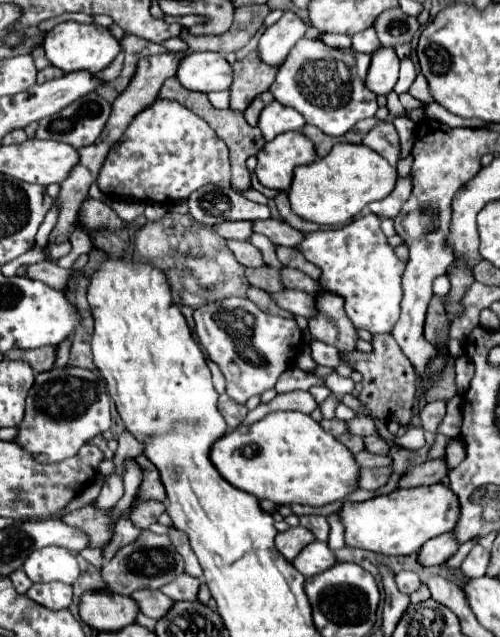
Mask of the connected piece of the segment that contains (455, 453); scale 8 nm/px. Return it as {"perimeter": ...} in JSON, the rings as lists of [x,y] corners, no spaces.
{"perimeter":[[[450,439],[448,445],[446,445],[446,453],[444,453],[444,459],[448,463],[448,469],[454,469],[458,467],[466,457],[466,449],[464,449],[464,443],[460,439]]]}

